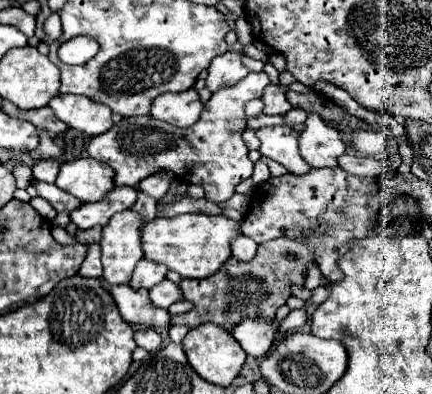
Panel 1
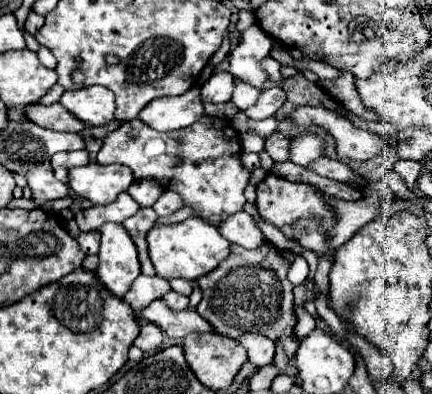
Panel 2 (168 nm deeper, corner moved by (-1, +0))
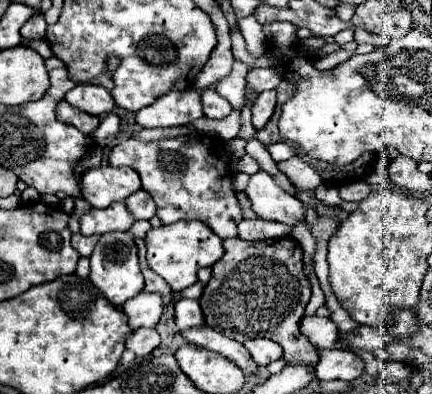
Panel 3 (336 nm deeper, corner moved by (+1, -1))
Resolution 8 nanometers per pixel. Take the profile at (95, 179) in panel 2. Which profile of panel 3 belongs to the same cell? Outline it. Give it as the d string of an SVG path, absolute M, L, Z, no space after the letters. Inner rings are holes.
M98 166L92 170L82 172L80 176L80 192L94 208L108 208L112 202L126 200L130 194L140 190L140 176L132 168L112 168L112 166Z

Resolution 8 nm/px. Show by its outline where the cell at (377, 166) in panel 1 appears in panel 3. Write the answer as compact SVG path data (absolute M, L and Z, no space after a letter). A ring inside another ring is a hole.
M298 156L280 162L278 170L282 174L286 174L290 178L290 182L294 182L298 188L316 188L322 184L320 172L316 168L312 168L310 164L306 164L304 160L300 160Z

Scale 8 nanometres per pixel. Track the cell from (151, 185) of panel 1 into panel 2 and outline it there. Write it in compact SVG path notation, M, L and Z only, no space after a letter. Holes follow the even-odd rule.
M142 179L142 181L134 181L134 185L128 189L128 193L132 195L132 199L140 205L140 207L152 207L158 197L162 195L162 185L158 185L158 181L150 181L150 179Z

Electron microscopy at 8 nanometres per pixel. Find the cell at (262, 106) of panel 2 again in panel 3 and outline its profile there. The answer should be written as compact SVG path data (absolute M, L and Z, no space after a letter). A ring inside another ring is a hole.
M276 90L260 92L252 106L252 126L260 130L270 120L274 108L276 108Z

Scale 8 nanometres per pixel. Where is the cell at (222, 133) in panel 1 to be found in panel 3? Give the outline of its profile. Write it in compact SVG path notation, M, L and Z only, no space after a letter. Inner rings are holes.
M194 132L150 142L128 138L110 150L108 162L110 166L130 166L140 174L142 188L152 194L156 202L156 216L162 220L162 224L202 220L220 238L236 236L236 226L242 220L242 212L236 200L230 154L224 142Z

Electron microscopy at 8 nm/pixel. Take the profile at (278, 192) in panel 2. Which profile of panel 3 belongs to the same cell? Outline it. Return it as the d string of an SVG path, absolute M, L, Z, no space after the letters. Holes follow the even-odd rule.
M258 170L254 176L250 176L246 194L252 202L252 210L262 220L282 222L288 226L296 226L298 222L306 220L304 204L282 190L282 186L264 170Z

